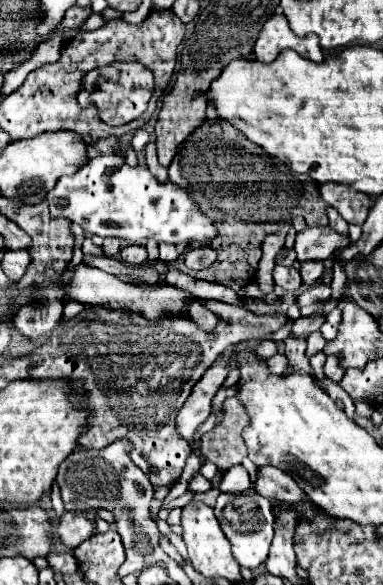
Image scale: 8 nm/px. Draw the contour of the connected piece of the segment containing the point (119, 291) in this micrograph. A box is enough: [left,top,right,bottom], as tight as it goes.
[61,264,219,330]

